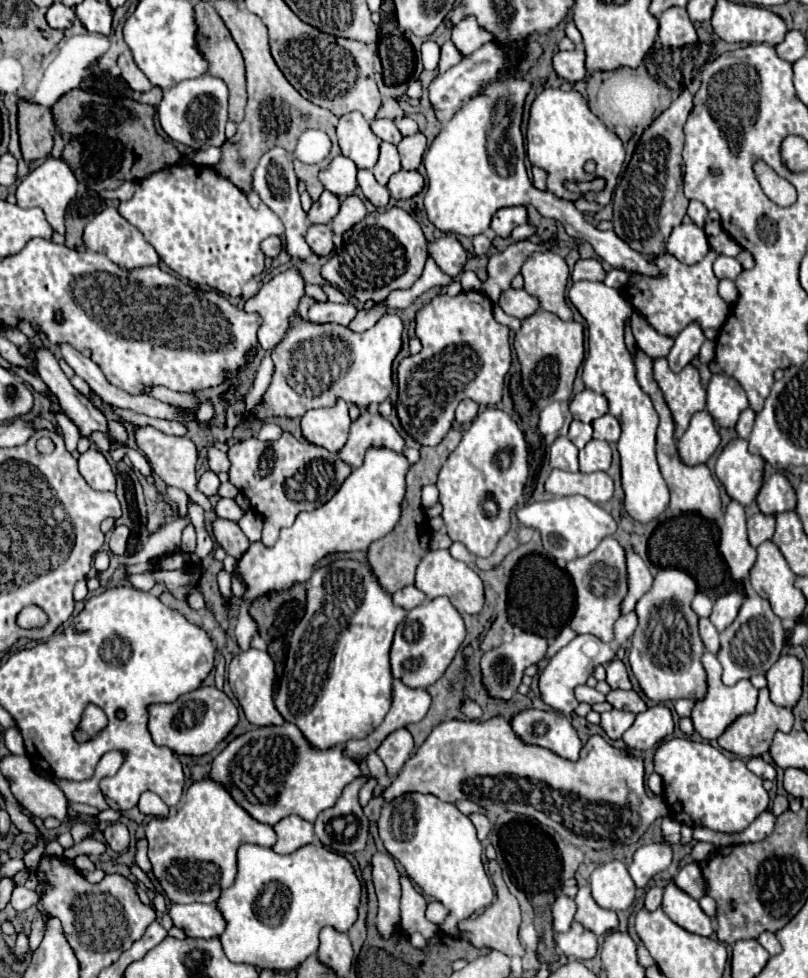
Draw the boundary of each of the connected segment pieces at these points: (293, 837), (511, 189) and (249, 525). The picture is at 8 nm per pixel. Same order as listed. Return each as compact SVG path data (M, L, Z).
M286 816L274 826L274 832L278 836L278 842L272 846L272 850L276 854L292 854L300 846L316 842L312 824L298 816Z
M512 72L504 80L482 88L476 96L466 100L454 114L454 118L444 124L438 138L432 142L430 150L424 156L424 166L428 172L424 210L428 214L428 220L438 230L474 238L488 230L490 218L496 210L504 206L532 204L542 216L562 222L572 238L590 242L596 254L608 264L614 264L614 268L658 276L658 268L646 256L632 250L624 240L620 240L614 230L598 230L584 220L582 212L576 210L572 202L556 198L552 196L552 192L540 192L530 182L524 166L524 136L520 132L522 104L528 90L530 84L524 82L522 74Z
M248 510L248 512L242 516L242 520L238 522L238 526L242 528L242 532L244 532L250 540L258 540L264 522L262 522L262 516L260 516L258 512Z

